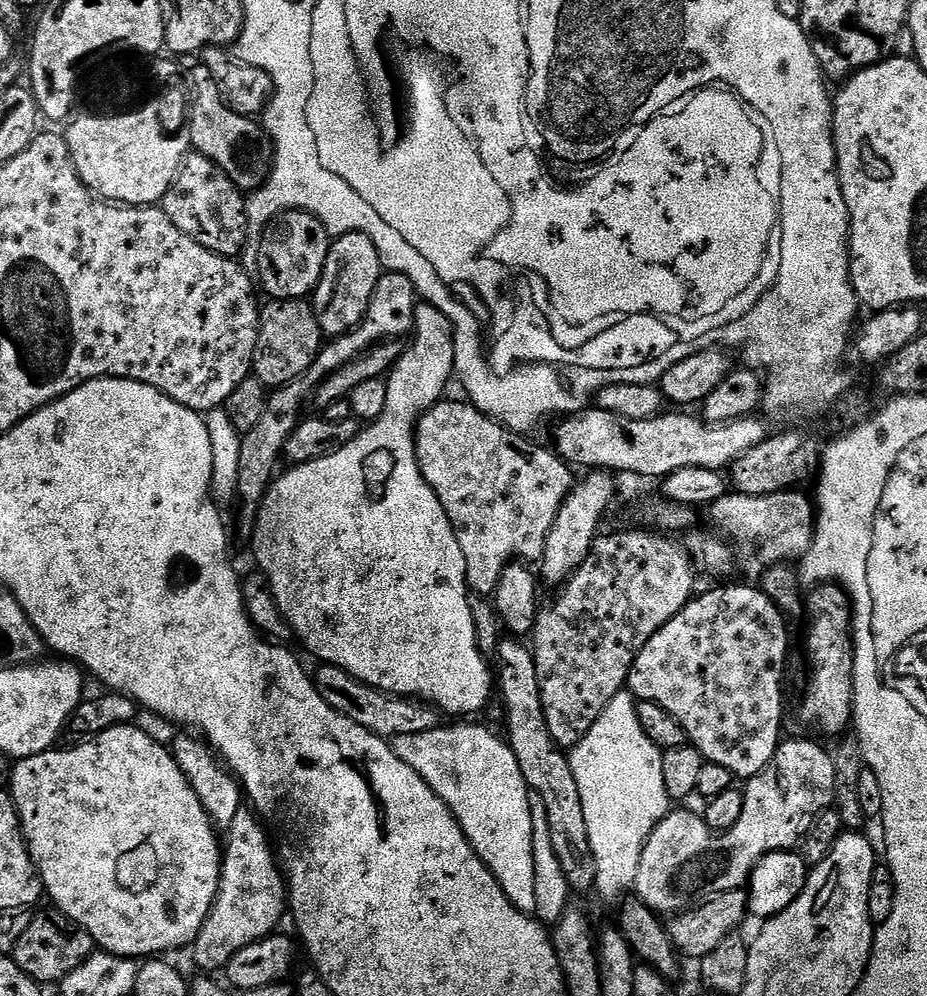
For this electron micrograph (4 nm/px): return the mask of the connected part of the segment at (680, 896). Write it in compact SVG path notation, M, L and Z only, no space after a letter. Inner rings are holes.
M785 739L770 763L747 784L742 818L730 830L714 833L703 815L676 810L658 822L640 855L634 885L635 895L651 912L664 918L691 912L716 896L743 889L766 854L795 849L816 817L833 807L836 764L831 754L812 740Z

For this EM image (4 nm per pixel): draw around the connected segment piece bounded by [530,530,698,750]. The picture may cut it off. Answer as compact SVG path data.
M656 530L640 531L597 535L582 566L559 589L560 597L553 604L545 603L536 619L530 647L536 659L538 690L542 694L550 738L562 749L576 748L590 734L602 710L610 706L619 692L625 691L630 670L646 642L694 599L692 591L698 572L687 548L671 535Z

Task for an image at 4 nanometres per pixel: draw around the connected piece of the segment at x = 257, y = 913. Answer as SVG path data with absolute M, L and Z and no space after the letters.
M242 806L238 810L230 830L226 833L226 843L222 848L222 863L220 865L220 889L211 914L206 918L202 930L198 934L196 943L191 945L192 960L208 974L227 969L228 963L248 944L263 940L277 931L280 919L286 916L286 877L278 863L274 844L268 841L269 829L262 823L251 807Z

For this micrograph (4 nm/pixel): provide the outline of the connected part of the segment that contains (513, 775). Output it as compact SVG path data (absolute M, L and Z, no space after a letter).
M456 722L453 728L441 726L422 734L402 734L395 736L390 743L394 754L410 766L446 802L454 818L462 826L472 849L479 854L482 862L494 874L498 886L506 898L518 910L529 914L535 913L534 895L534 826L530 818L529 786L522 778L518 758L514 758L512 749L503 739L500 740L488 728L479 728L476 722Z

